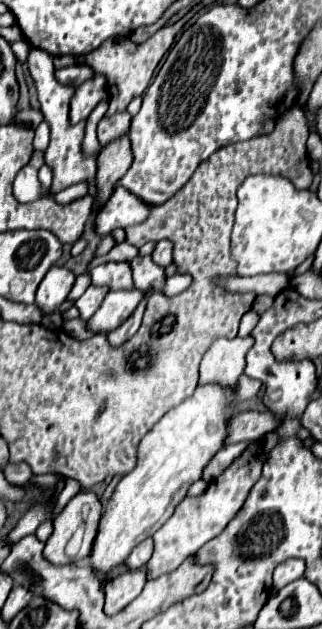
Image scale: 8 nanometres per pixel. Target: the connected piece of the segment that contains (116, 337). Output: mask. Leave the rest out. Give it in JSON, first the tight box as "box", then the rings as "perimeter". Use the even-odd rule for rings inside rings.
{"box":[108,299,146,347],"perimeter":[[[146,299],[136,307],[136,311],[126,319],[126,323],[122,323],[118,329],[114,329],[114,331],[108,335],[108,341],[110,341],[112,347],[120,347],[122,343],[126,343],[126,341],[138,331],[138,327],[142,325],[144,307],[146,307]]]}

